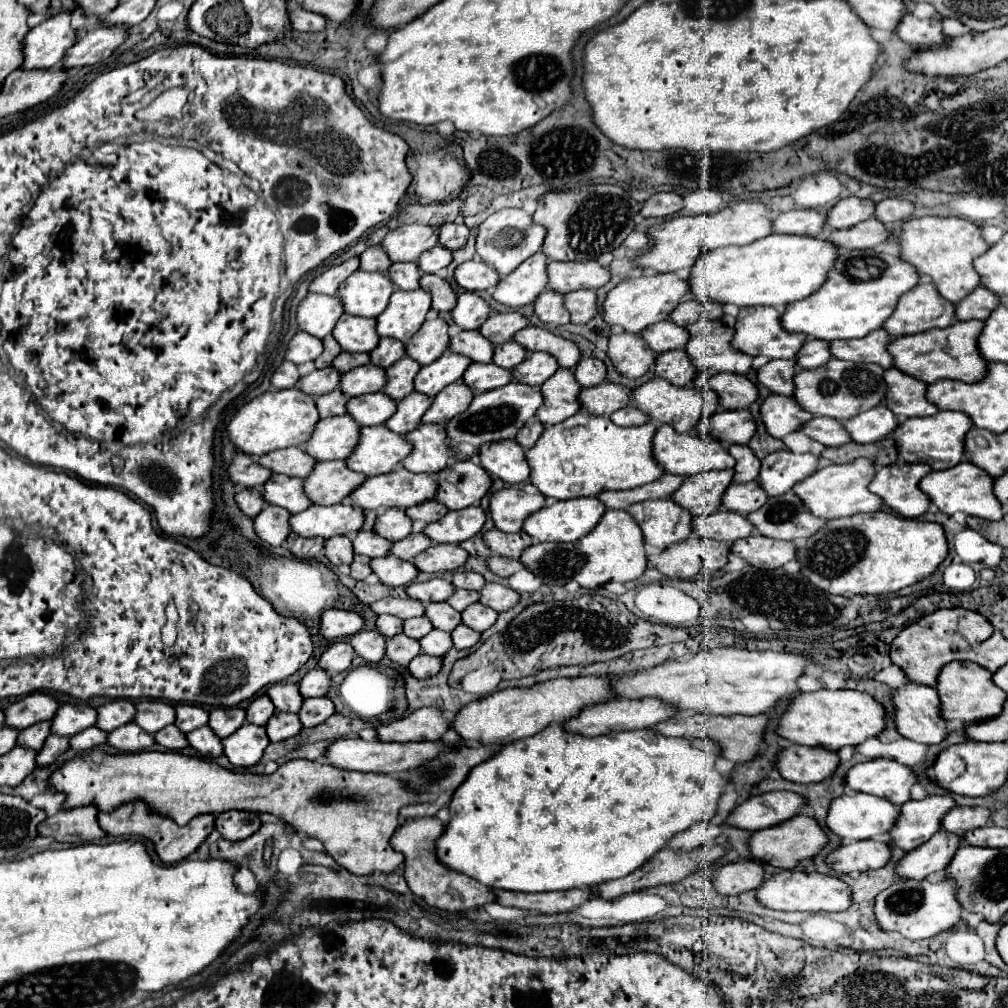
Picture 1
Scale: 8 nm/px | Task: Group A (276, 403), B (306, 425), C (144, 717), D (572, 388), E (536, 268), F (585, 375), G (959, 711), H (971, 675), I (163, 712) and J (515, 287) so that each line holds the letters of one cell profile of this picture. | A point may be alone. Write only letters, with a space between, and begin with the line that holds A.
A B
C I
D
E J
F
G H

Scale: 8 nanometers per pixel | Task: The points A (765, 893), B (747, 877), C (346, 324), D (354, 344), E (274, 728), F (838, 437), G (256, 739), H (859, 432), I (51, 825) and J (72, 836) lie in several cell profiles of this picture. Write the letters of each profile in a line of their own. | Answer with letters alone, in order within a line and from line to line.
A
B
C D
E
F
G
H
I J

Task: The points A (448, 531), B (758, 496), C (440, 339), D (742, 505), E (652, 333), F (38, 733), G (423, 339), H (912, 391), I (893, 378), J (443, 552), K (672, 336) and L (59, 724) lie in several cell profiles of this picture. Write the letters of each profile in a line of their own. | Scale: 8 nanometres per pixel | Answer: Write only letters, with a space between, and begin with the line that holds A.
A
B D
C G
E K
F
H I
J
L

